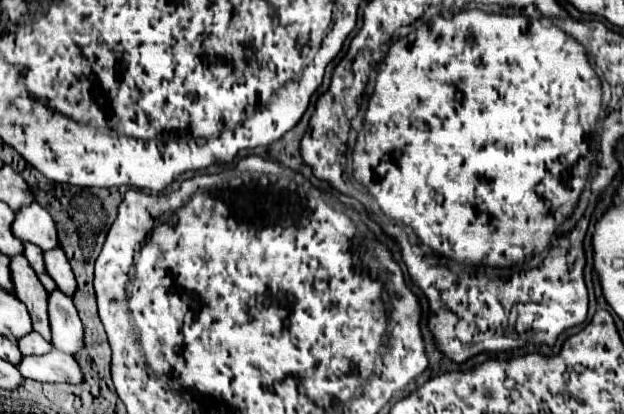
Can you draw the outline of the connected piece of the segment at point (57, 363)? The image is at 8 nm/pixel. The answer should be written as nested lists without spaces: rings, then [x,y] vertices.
[[[52,349],[40,357],[22,357],[18,371],[26,379],[44,383],[80,383],[82,373],[72,355]]]

